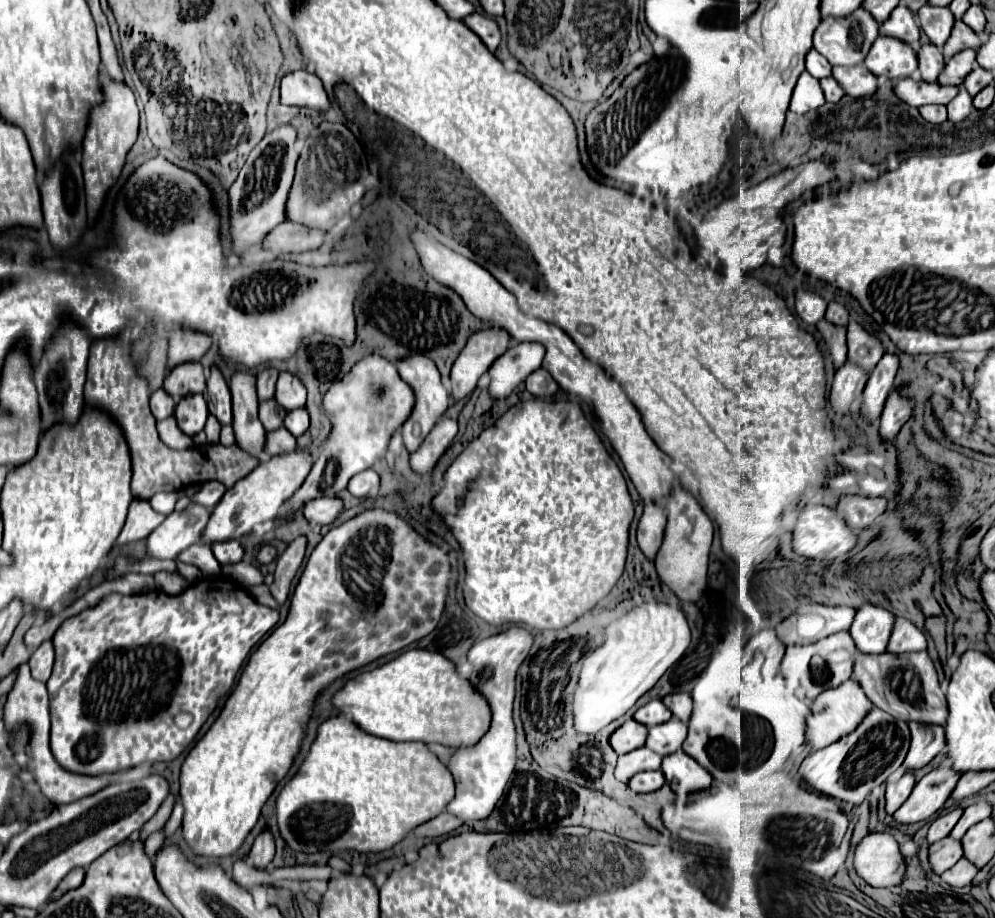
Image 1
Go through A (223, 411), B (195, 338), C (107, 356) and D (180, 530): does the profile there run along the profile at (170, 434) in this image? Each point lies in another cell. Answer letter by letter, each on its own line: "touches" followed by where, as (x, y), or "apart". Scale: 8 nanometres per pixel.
A: apart
B: apart
C: touches (168, 445)
D: apart

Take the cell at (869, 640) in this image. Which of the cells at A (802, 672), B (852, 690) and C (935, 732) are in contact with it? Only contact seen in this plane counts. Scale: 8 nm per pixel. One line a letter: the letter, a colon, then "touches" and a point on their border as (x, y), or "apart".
A: touches (853, 640)
B: apart
C: apart

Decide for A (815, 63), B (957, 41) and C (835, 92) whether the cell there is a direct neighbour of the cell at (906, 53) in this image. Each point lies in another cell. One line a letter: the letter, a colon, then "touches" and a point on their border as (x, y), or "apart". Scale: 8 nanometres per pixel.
A: apart
B: apart
C: apart

